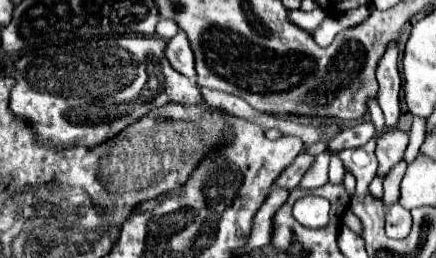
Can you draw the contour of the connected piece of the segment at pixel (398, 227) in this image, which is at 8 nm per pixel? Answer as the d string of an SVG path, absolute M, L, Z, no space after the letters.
M395 204L395 206L391 206L389 212L387 212L385 234L387 234L389 238L401 240L401 238L409 236L409 232L411 232L411 224L413 224L413 222L411 222L411 214L409 214L403 206Z

